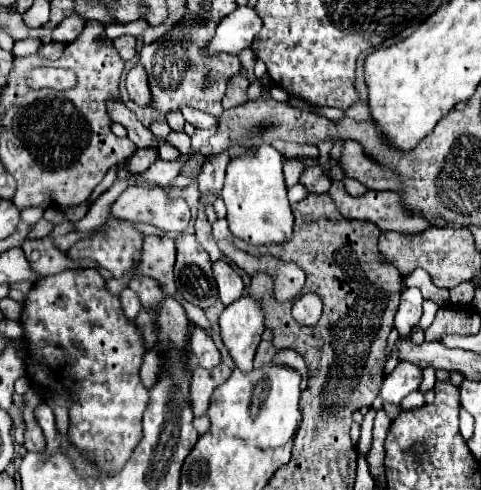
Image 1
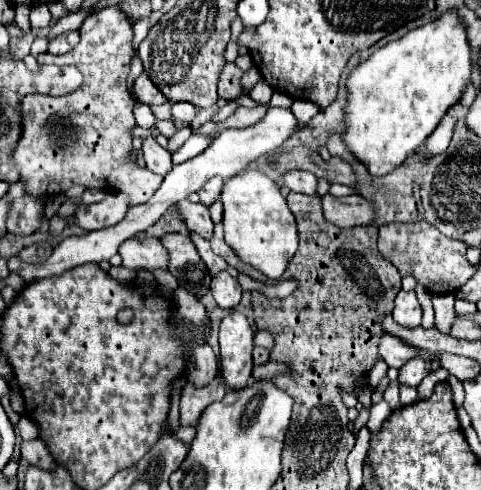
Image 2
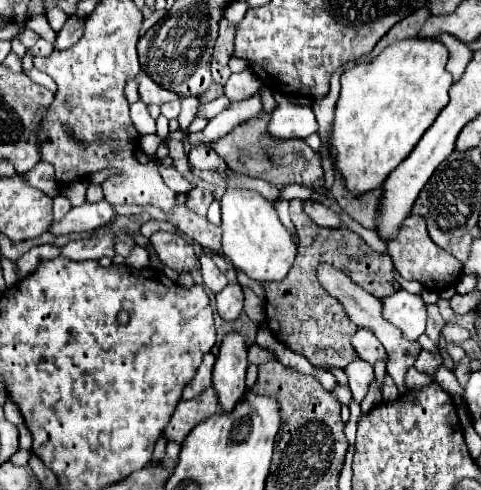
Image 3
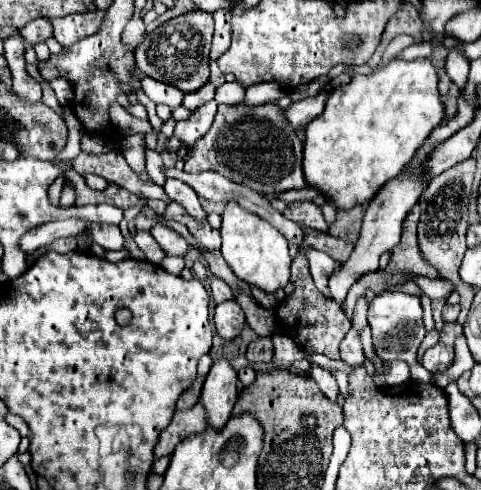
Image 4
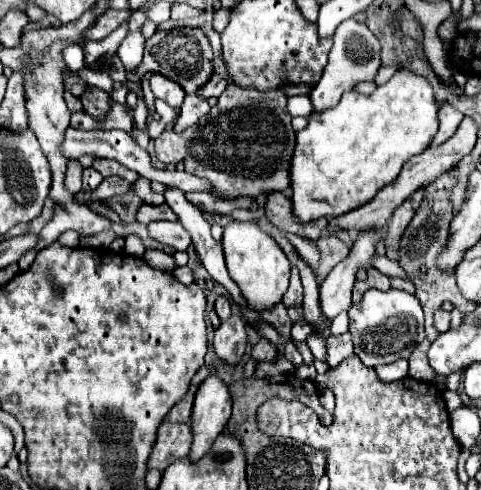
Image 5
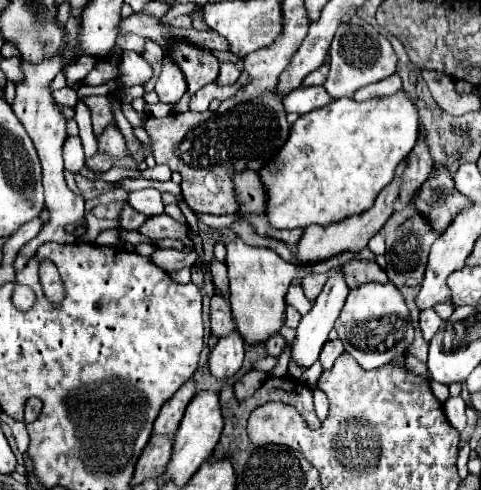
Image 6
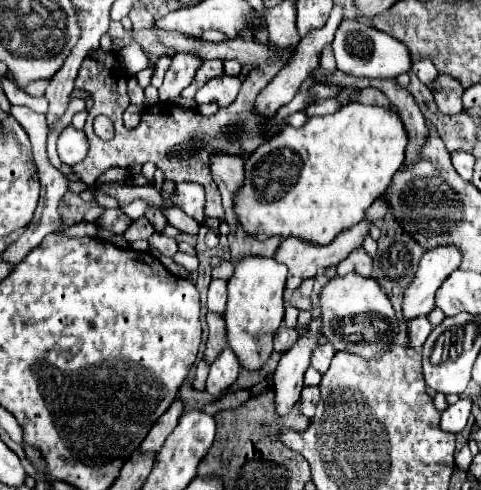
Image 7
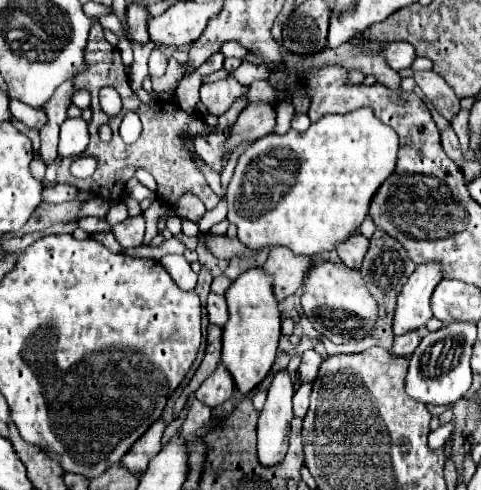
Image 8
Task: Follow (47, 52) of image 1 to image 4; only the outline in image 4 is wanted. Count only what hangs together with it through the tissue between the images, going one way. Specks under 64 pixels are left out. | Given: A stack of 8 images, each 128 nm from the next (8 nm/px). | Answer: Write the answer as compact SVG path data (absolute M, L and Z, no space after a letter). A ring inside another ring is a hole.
M104 10L84 12L84 14L68 14L68 16L54 16L48 22L52 24L54 38L62 46L72 46L86 36L92 36L92 32L100 30L100 20L104 20Z

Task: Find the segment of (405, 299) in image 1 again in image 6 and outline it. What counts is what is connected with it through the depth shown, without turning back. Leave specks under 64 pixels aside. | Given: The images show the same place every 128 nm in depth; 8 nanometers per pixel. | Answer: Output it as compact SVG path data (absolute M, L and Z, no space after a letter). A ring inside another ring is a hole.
M366 282L356 288L350 288L344 308L334 324L334 330L338 332L338 338L344 344L344 350L364 368L374 370L382 364L388 364L396 356L406 354L408 344L414 340L414 328L410 324L408 306L404 304L404 298L400 290L394 288L394 284L386 282Z

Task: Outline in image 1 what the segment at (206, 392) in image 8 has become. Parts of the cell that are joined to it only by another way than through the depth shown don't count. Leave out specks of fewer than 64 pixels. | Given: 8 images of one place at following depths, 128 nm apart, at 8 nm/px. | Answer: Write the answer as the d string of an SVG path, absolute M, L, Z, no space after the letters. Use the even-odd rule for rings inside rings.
M218 260L212 268L214 268L216 284L218 284L218 296L220 296L222 304L228 306L234 300L238 300L238 296L242 296L244 282L242 282L240 274L236 270L232 270L224 260Z

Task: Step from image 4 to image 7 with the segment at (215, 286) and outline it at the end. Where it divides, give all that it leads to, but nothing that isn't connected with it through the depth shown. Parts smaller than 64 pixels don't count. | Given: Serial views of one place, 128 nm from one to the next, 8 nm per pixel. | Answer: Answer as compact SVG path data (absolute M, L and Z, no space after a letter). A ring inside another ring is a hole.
M214 312L206 314L206 322L208 322L208 342L206 342L204 362L212 364L216 360L216 356L228 346L226 324L224 324L224 318L220 314L214 314Z

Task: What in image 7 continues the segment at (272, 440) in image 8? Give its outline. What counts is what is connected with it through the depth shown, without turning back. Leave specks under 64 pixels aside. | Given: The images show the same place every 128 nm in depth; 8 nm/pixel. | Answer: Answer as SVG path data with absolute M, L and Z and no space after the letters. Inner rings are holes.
M308 330L288 352L282 354L274 372L274 410L278 416L286 416L298 402L304 372L310 366L310 354L320 336L320 332Z

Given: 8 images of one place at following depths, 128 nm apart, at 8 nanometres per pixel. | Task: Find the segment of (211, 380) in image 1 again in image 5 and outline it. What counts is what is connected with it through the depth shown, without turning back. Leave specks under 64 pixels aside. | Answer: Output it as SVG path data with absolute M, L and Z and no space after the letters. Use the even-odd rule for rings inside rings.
M162 422L158 428L158 438L148 458L148 470L156 468L164 472L178 458L188 456L188 448L192 442L190 424L170 424Z

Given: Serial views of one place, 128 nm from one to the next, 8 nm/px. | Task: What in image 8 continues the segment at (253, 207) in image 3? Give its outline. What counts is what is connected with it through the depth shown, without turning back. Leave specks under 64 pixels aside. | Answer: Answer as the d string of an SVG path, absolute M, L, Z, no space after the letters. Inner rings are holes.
M254 268L244 272L226 292L230 318L222 328L222 358L220 364L232 372L232 380L240 394L252 392L270 372L280 338L280 310L272 294L272 278L262 270Z

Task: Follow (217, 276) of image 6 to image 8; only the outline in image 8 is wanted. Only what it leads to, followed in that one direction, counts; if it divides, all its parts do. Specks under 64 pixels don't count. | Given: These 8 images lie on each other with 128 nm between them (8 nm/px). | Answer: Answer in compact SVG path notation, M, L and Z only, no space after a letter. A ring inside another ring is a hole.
M210 294L208 302L206 302L206 310L208 310L208 320L214 326L224 326L228 320L228 308L226 308L226 300L218 294Z

